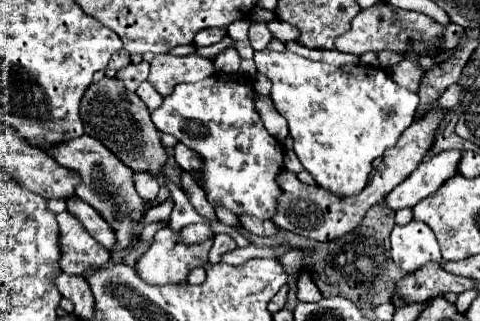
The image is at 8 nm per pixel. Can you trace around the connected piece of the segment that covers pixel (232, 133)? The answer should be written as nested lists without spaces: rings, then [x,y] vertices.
[[[215,73],[213,77],[205,79],[203,83],[179,83],[163,99],[163,105],[151,113],[151,119],[155,127],[163,133],[175,135],[181,143],[185,143],[189,149],[199,153],[201,157],[201,177],[207,193],[207,201],[213,209],[225,207],[233,215],[251,215],[261,221],[273,219],[277,213],[279,197],[283,195],[283,189],[277,185],[277,175],[283,171],[283,145],[265,131],[253,101],[251,101],[253,85],[251,79],[247,79],[243,73]]]

